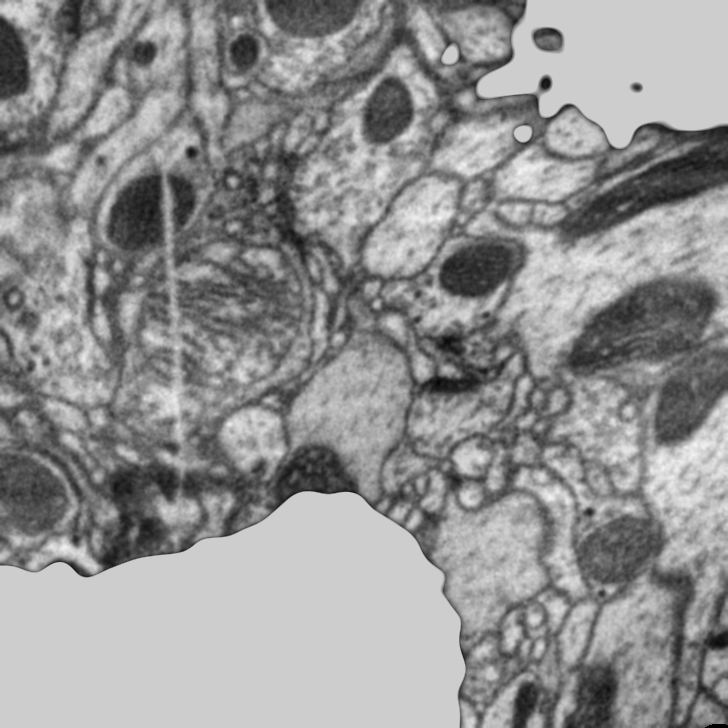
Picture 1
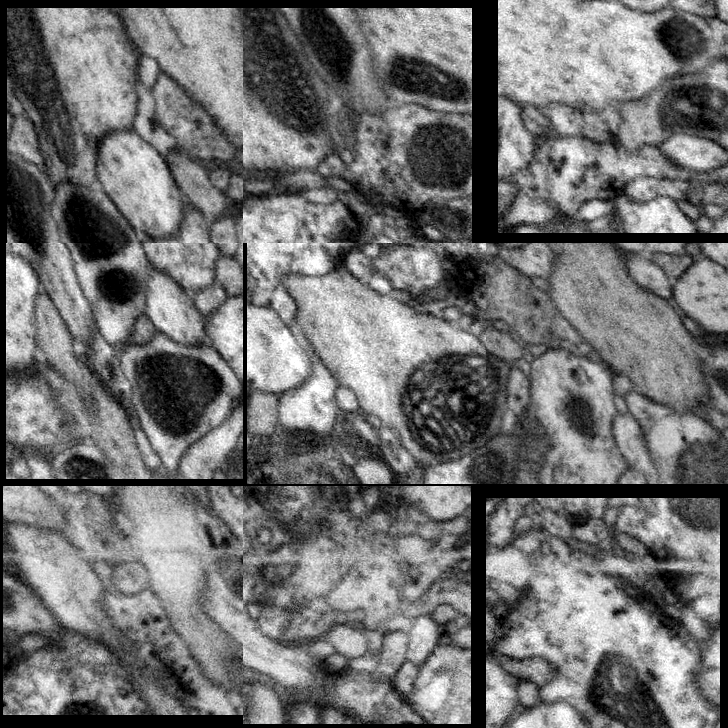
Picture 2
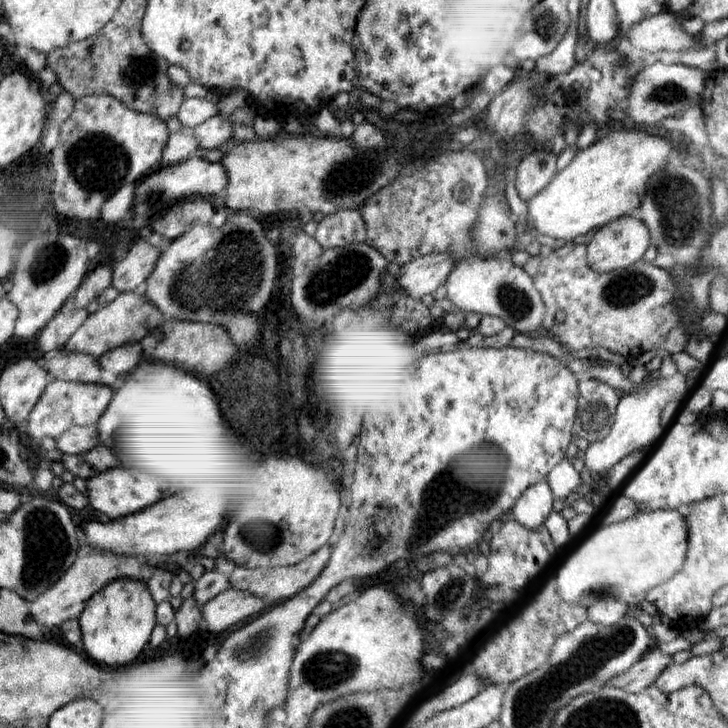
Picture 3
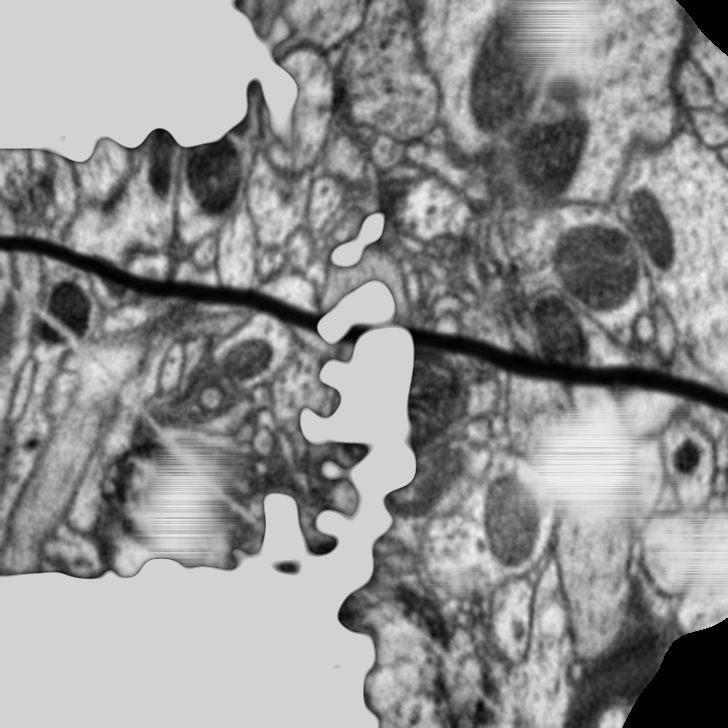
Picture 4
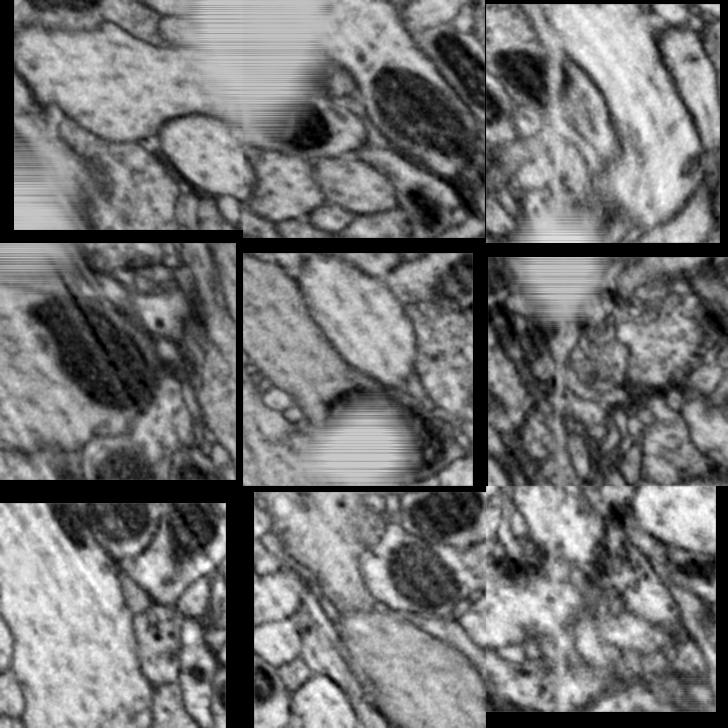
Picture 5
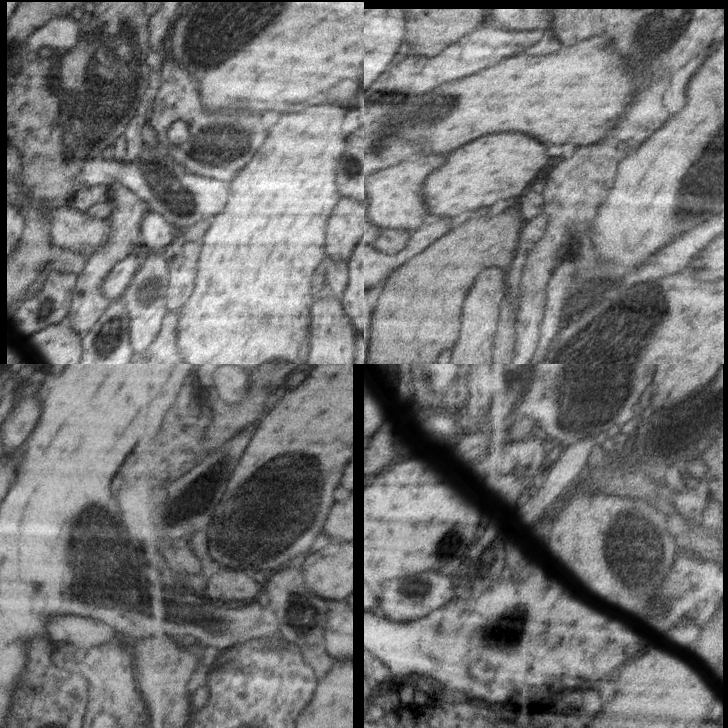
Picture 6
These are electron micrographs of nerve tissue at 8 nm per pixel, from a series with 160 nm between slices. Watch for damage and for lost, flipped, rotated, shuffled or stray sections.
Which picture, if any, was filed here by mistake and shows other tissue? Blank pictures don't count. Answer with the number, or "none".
3

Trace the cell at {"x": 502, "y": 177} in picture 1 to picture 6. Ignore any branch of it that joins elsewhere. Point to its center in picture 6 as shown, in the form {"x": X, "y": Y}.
{"x": 397, "y": 191}

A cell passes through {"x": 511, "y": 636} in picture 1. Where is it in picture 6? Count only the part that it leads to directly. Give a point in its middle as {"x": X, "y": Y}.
{"x": 107, "y": 360}

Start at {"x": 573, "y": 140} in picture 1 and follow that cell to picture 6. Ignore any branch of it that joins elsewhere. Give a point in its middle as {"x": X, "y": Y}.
{"x": 496, "y": 167}

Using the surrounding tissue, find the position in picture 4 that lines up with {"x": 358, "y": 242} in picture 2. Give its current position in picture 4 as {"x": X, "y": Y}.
{"x": 450, "y": 268}

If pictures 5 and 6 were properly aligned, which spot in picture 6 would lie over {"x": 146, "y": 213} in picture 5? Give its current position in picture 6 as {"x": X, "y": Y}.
{"x": 580, "y": 217}

